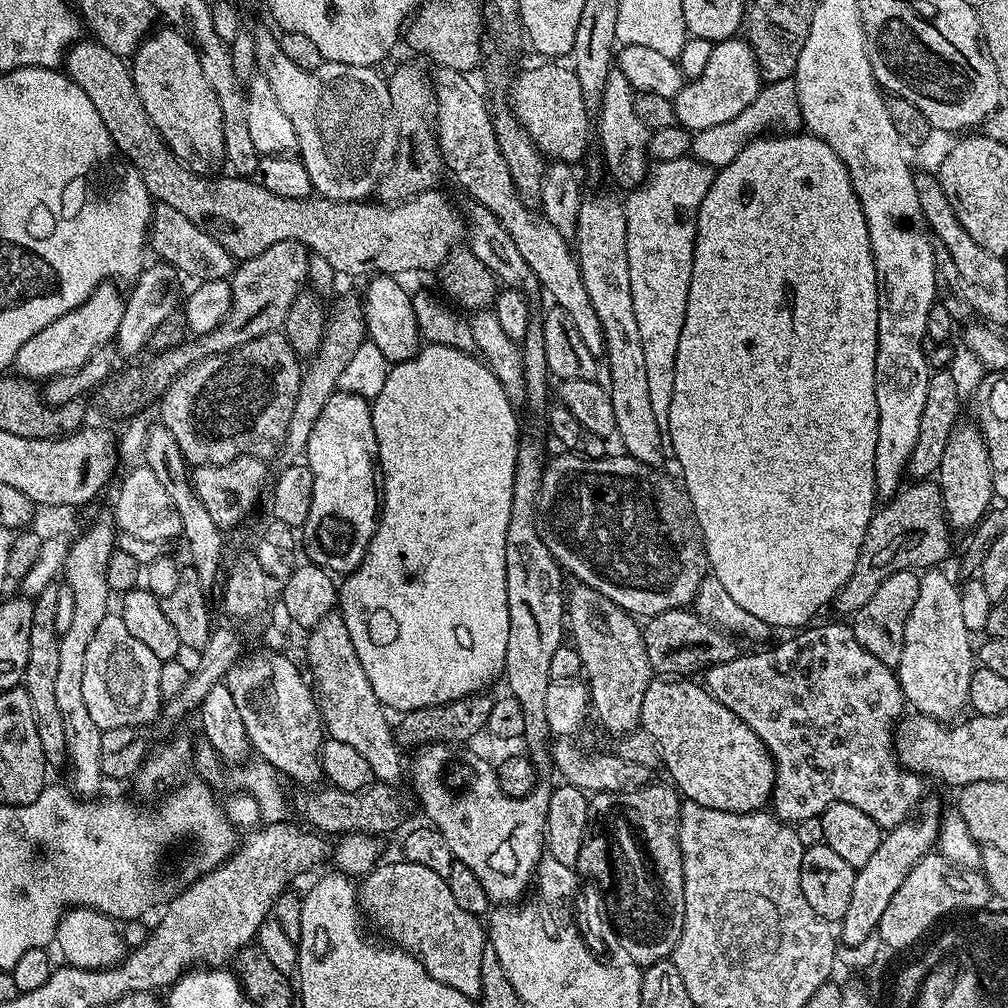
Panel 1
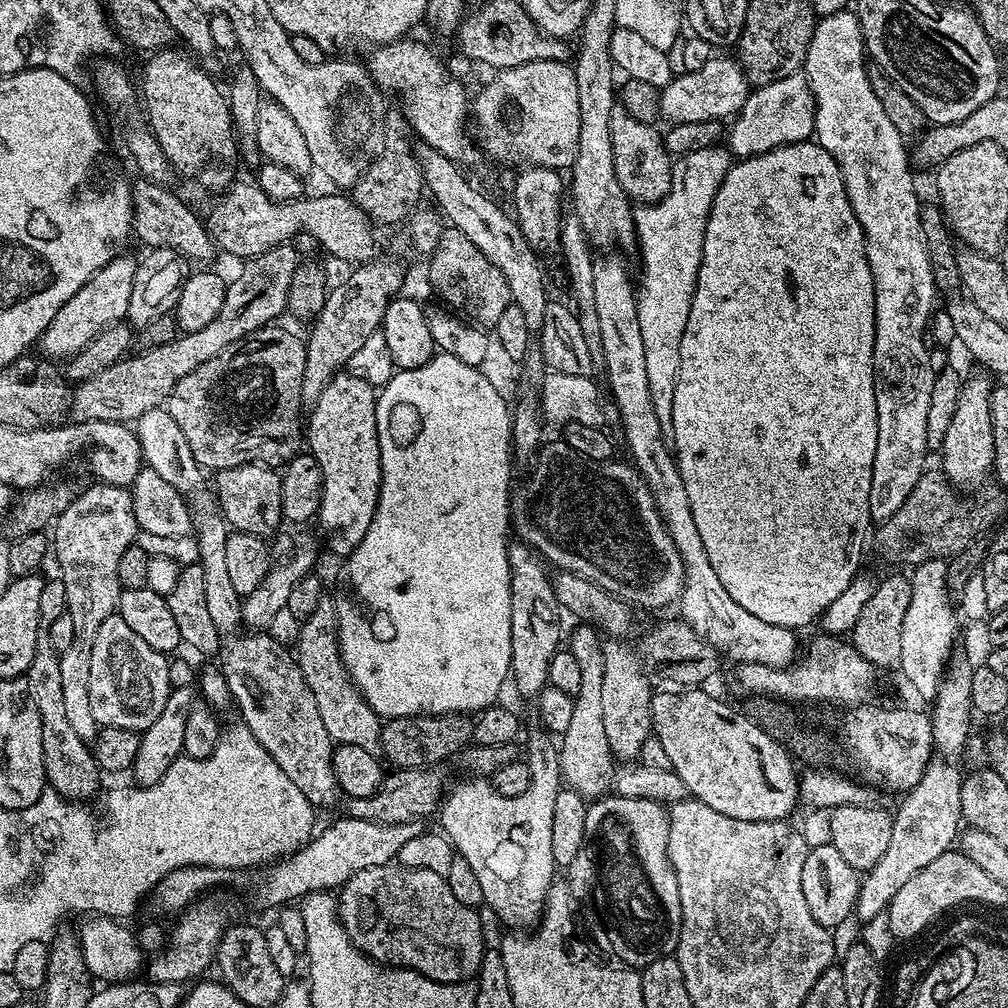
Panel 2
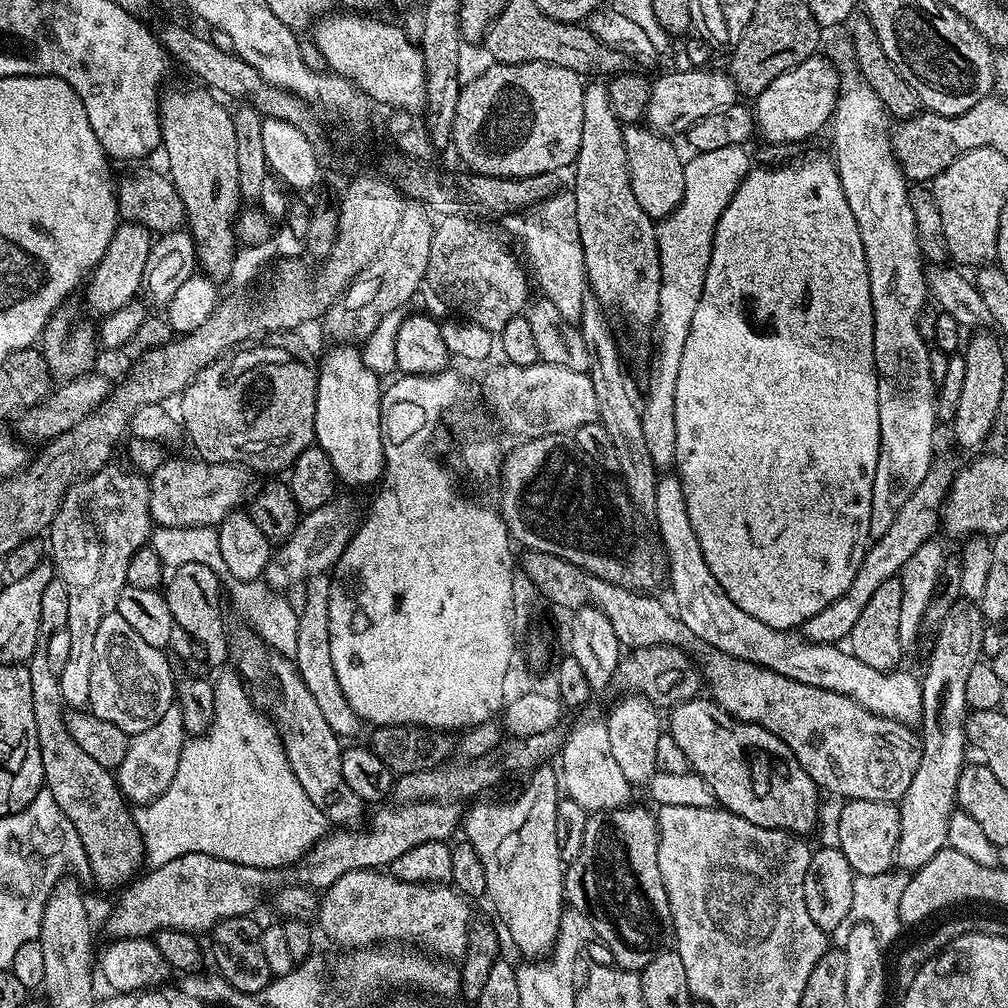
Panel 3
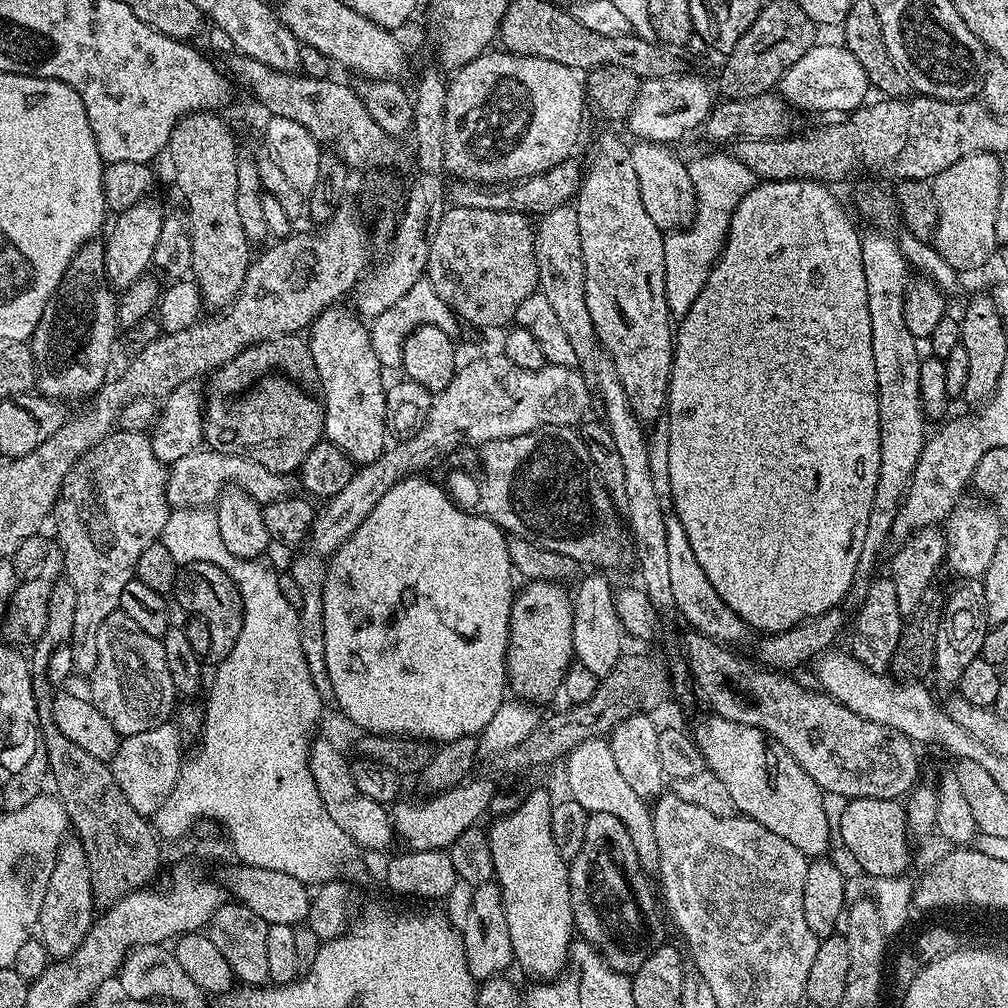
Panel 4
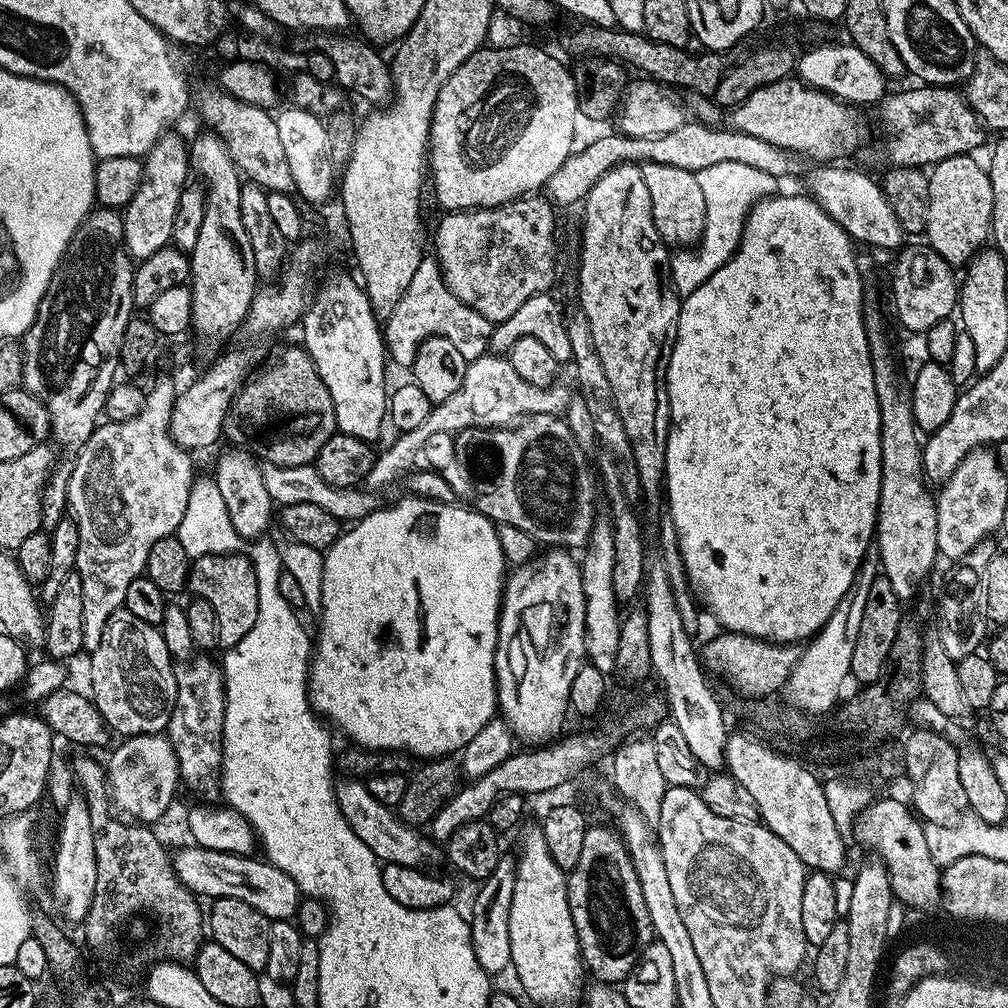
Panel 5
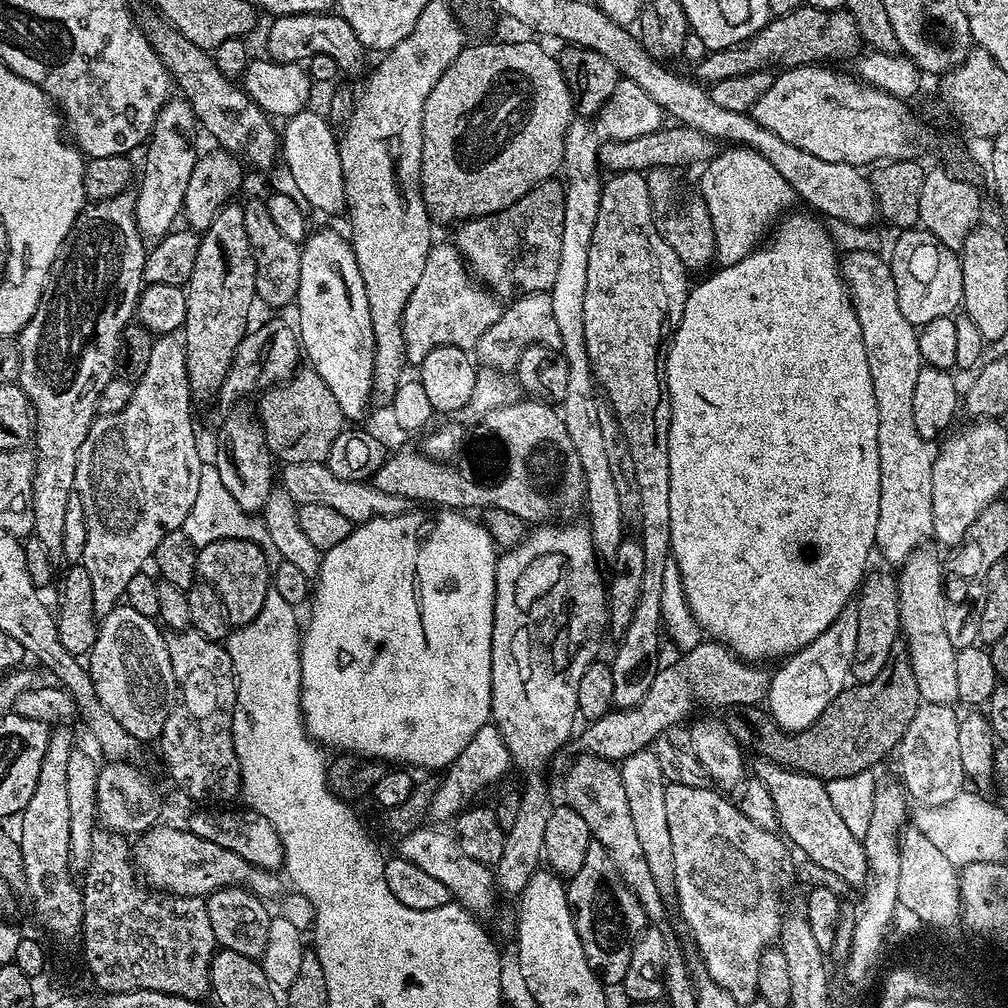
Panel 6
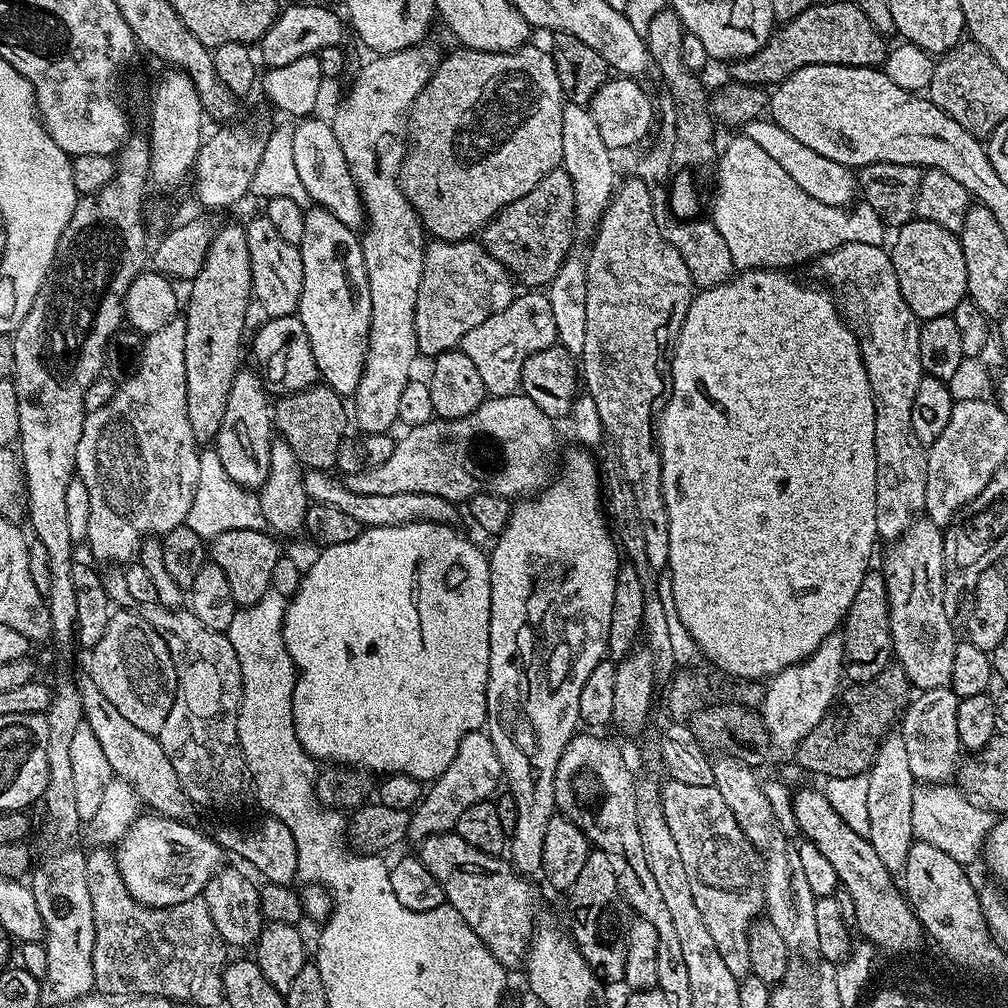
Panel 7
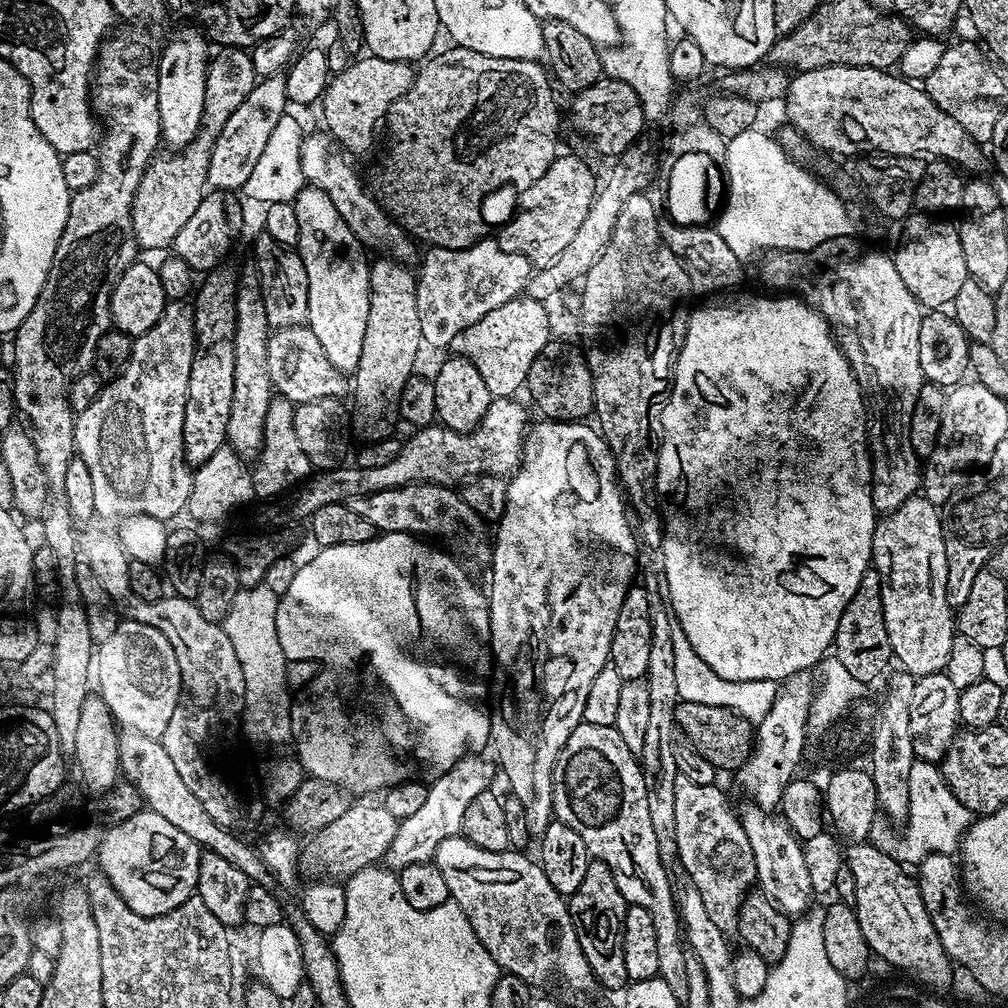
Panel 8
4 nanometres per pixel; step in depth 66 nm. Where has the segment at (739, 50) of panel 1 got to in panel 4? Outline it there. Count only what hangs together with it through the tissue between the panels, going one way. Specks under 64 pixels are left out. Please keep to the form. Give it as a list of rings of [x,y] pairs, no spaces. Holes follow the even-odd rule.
[[[677,74],[666,78],[650,78],[643,81],[638,90],[638,98],[630,110],[626,127],[641,141],[656,141],[660,145],[671,145],[671,140],[680,140],[687,132],[703,125],[712,113],[714,99],[708,84],[700,76]]]

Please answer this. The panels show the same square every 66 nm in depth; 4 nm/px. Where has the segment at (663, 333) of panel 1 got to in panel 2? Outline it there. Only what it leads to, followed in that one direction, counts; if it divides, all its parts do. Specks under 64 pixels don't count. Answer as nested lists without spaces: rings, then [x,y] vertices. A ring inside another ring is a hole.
[[[713,146],[706,150],[694,150],[688,152],[673,167],[672,185],[670,190],[663,198],[653,204],[641,203],[635,209],[635,226],[636,226],[636,244],[640,248],[640,268],[644,273],[641,274],[640,280],[638,276],[638,288],[636,294],[636,305],[638,306],[638,326],[642,326],[642,347],[646,349],[646,379],[650,381],[650,402],[654,402],[654,414],[658,416],[658,422],[662,428],[662,434],[665,438],[671,438],[674,434],[674,422],[672,421],[672,407],[674,406],[674,386],[678,382],[678,370],[680,369],[680,351],[682,350],[682,334],[686,330],[686,318],[690,318],[690,306],[694,302],[694,290],[698,282],[698,270],[702,262],[702,242],[706,238],[706,222],[710,218],[710,210],[714,198],[718,194],[718,190],[722,186],[722,182],[726,178],[726,174],[732,169],[734,163],[733,157],[730,155],[727,147]]]

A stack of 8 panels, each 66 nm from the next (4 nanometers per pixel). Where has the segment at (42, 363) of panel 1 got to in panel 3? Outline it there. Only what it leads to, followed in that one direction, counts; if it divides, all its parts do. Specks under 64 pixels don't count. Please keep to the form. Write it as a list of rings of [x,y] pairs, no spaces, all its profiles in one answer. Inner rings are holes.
[[[117,223],[114,238],[110,238],[110,246],[106,246],[106,254],[102,254],[102,258],[92,269],[90,279],[87,281],[88,304],[97,312],[97,317],[109,316],[114,310],[122,310],[122,306],[131,304],[137,299],[144,282],[146,258],[150,258],[153,239],[153,233],[149,232],[143,224]]]

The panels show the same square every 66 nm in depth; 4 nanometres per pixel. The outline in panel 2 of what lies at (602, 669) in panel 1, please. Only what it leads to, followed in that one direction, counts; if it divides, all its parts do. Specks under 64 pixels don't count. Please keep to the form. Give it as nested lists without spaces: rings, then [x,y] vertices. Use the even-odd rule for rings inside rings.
[[[612,638],[603,645],[602,727],[606,729],[613,757],[620,762],[632,762],[639,757],[643,743],[652,735],[654,684],[641,668],[639,655],[624,644],[627,643]]]

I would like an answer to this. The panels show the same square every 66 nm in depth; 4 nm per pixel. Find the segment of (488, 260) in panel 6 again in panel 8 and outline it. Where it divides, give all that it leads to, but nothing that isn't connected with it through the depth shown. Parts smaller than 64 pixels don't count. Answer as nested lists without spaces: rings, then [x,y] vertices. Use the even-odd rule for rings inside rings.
[[[557,155],[556,160],[550,162],[550,170],[521,194],[512,219],[499,229],[501,250],[524,255],[536,270],[550,266],[569,245],[578,226],[582,226],[597,191],[587,166],[578,157]]]

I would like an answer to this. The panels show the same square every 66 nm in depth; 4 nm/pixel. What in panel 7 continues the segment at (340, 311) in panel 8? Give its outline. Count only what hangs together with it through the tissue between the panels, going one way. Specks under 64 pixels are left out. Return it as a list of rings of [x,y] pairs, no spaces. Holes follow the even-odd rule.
[[[312,206],[305,211],[302,242],[298,246],[302,258],[302,292],[298,315],[314,350],[319,379],[343,398],[351,397],[355,393],[362,378],[368,349],[372,303],[360,242],[361,237],[353,229],[342,226],[342,222],[338,222],[338,218],[334,218],[334,214],[330,214],[325,208]]]

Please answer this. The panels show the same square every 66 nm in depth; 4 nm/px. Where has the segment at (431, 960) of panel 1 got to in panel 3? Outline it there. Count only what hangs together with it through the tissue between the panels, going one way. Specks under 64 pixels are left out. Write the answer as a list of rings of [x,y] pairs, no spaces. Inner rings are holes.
[[[359,868],[342,874],[338,882],[323,889],[314,913],[314,920],[320,923],[324,936],[341,944],[344,950],[359,950],[373,946],[415,946],[433,958],[444,962],[460,962],[468,955],[469,901],[461,896],[455,888],[442,884],[415,884],[402,882],[384,870]]]

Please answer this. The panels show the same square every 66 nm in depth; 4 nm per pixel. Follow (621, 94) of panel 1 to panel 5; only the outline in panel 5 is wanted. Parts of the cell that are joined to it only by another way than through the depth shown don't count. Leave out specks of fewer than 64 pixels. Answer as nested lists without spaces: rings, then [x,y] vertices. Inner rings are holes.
[[[643,163],[641,174],[650,193],[654,225],[664,243],[669,246],[699,244],[705,230],[706,198],[703,197],[696,173],[668,164]]]

